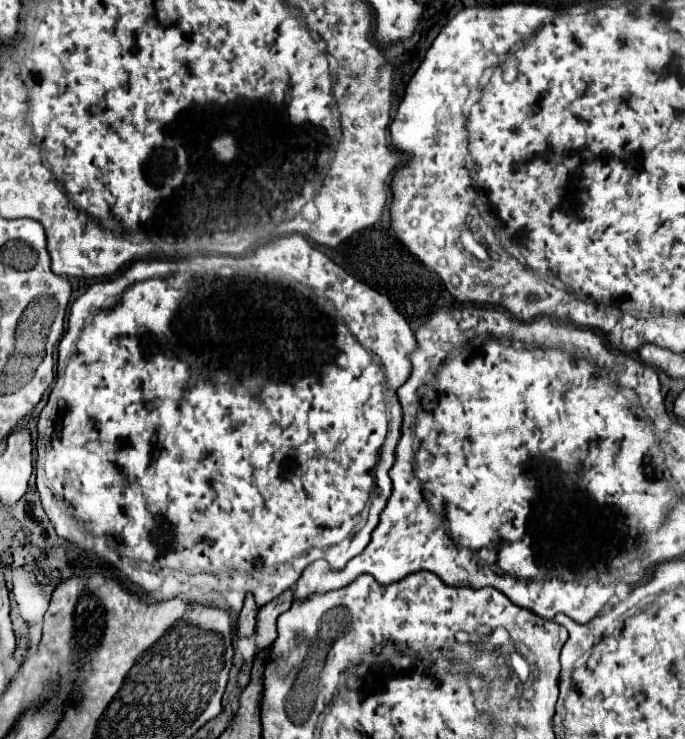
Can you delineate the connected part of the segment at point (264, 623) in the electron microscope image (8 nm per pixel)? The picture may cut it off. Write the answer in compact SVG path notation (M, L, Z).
M287 589L279 597L275 597L273 601L269 601L267 605L263 605L259 609L259 615L257 615L257 653L261 649L267 649L273 645L273 641L277 639L277 617L281 613L289 611L291 603L293 603L293 591Z

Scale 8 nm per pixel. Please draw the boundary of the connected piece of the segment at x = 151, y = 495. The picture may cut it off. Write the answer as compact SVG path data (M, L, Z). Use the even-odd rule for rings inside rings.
M301 235L283 237L275 241L275 245L271 245L271 271L289 275L295 281L287 279L287 289L275 289L275 285L269 285L267 289L263 289L263 285L259 285L259 289L251 289L251 273L243 273L243 269L239 269L237 265L231 265L231 273L227 273L227 277L219 277L219 273L211 273L211 269L203 269L203 265L199 265L199 261L195 259L183 259L179 263L177 261L137 261L116 278L107 280L105 283L101 281L91 285L71 305L67 329L65 329L63 339L59 341L59 351L61 351L59 355L67 355L69 351L69 359L67 359L65 373L63 373L63 385L55 393L55 399L45 405L41 413L43 417L39 419L37 463L35 463L37 491L41 495L45 513L55 525L55 531L59 537L75 545L83 543L85 549L91 549L103 559L107 559L109 563L113 563L119 571L123 571L137 585L161 585L163 589L163 581L165 581L163 567L201 569L209 573L243 569L243 571L253 573L257 565L231 565L231 563L261 561L265 563L265 567L277 565L275 563L279 559L277 555L283 555L285 559L297 557L301 551L307 549L309 539L317 539L317 545L311 545L307 553L301 553L303 561L299 563L307 567L315 559L327 559L333 569L343 569L349 563L349 559L359 555L371 541L371 533L391 495L391 479L387 473L395 461L395 445L397 445L397 439L401 437L403 413L401 405L397 403L399 402L397 393L395 396L390 391L397 390L399 385L403 385L411 373L409 353L417 347L417 343L415 343L413 331L409 329L409 323L405 321L403 315L395 311L387 295L381 295L375 289L351 277L343 267L335 265L325 253L320 249L315 249ZM367 499L369 499L367 523L361 531L353 535L353 529L357 525L357 515L361 515Z

